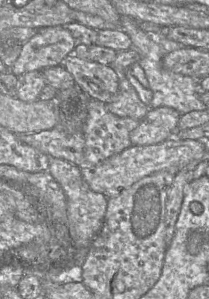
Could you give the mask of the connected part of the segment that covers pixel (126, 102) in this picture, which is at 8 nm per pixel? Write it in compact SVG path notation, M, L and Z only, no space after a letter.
M124 74L120 75L119 91L114 101L106 104L107 109L119 117L142 120L150 109L138 96Z

